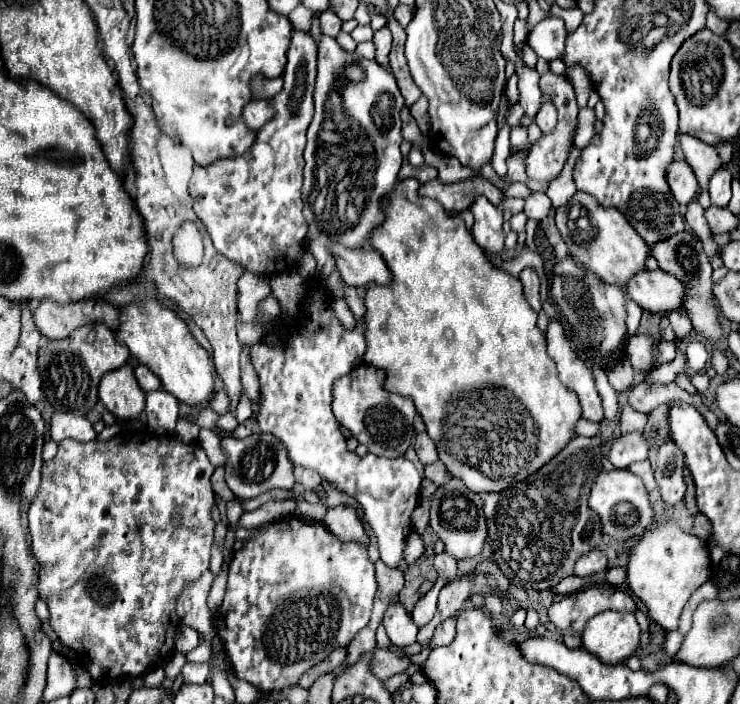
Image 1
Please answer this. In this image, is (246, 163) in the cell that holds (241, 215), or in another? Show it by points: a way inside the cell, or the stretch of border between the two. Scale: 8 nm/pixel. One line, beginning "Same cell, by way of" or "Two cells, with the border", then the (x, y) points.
Same cell, by way of (236, 216)

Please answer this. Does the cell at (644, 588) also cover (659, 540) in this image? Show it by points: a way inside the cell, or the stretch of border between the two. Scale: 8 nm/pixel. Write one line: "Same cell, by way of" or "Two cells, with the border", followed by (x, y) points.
Same cell, by way of (665, 565)

